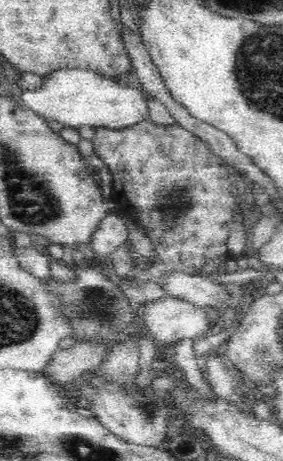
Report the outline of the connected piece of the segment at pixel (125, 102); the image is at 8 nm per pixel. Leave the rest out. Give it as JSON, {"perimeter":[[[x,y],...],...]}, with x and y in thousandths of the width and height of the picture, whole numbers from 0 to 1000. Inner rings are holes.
{"perimeter":[[[212,150],[148,169],[138,195],[88,195],[67,219],[92,236],[127,243],[166,265],[194,262],[233,278],[318,271],[332,278],[371,275],[438,280],[530,262],[523,217],[534,210],[502,191],[424,184],[318,150]]]}

